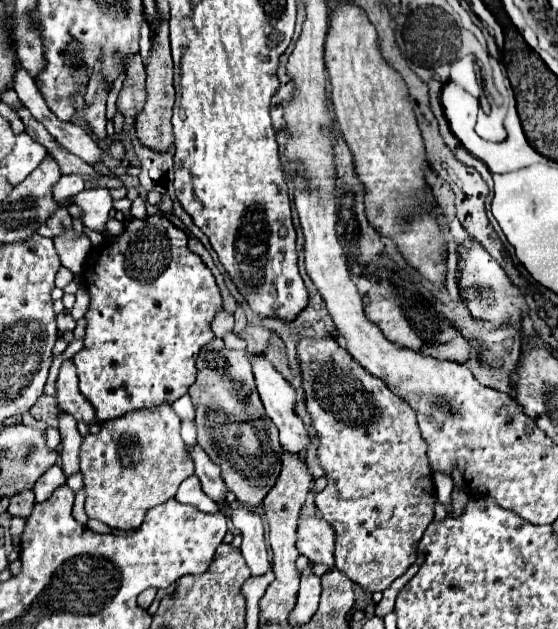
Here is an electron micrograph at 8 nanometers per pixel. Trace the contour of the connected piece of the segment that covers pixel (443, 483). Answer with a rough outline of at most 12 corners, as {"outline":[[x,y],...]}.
{"outline":[[436,474],[434,486],[440,504],[452,512],[452,480]]}

